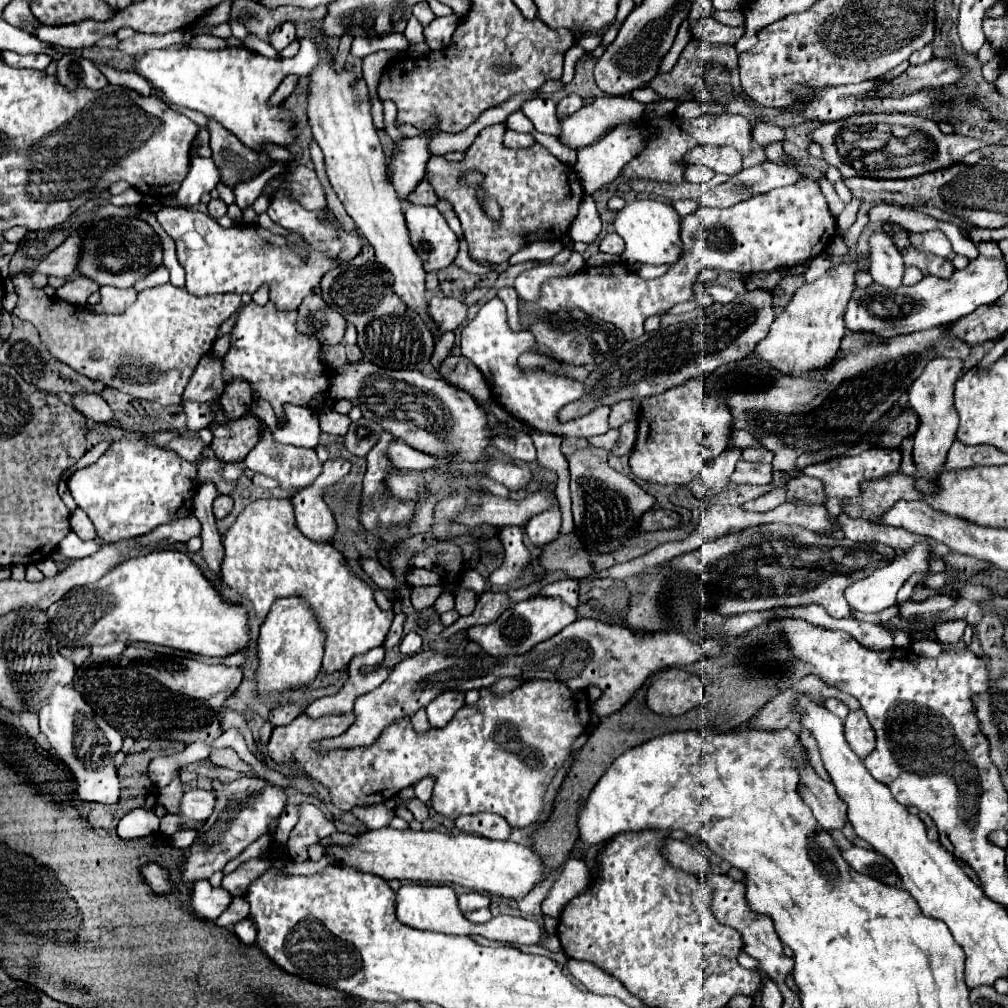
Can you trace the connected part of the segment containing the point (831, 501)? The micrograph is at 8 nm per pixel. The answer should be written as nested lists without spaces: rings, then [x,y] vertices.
[[[869,448],[869,450],[863,450],[859,456],[841,456],[841,458],[833,458],[833,460],[827,460],[827,462],[819,462],[819,464],[811,464],[803,470],[803,474],[807,476],[815,476],[819,480],[823,480],[823,486],[825,486],[825,492],[827,492],[827,512],[829,512],[829,518],[832,522],[832,537],[843,538],[843,533],[840,531],[838,524],[836,523],[837,517],[842,513],[840,501],[847,496],[859,496],[859,484],[861,480],[871,480],[871,478],[881,478],[881,476],[887,476],[895,470],[899,470],[899,464],[901,464],[901,454],[899,450],[895,448]]]

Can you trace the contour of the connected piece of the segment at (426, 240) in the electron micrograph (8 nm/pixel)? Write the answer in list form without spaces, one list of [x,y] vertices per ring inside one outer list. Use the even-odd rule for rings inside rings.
[[[409,204],[405,208],[405,218],[407,218],[411,244],[415,246],[417,254],[425,262],[427,272],[435,272],[435,270],[441,270],[441,268],[447,268],[449,264],[453,264],[453,260],[455,260],[455,256],[459,252],[459,240],[457,240],[455,232],[449,228],[449,224],[445,222],[443,214],[435,206]]]

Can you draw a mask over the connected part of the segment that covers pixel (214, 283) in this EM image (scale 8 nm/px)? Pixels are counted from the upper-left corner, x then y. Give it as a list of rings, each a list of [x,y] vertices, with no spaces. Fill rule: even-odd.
[[[167,206],[157,214],[159,224],[165,228],[165,232],[175,240],[177,244],[177,258],[181,266],[187,272],[187,292],[193,292],[195,296],[207,296],[207,294],[219,294],[219,292],[235,292],[235,294],[253,294],[261,284],[269,284],[271,288],[271,302],[279,310],[297,310],[301,300],[313,292],[315,286],[319,286],[323,274],[337,264],[351,260],[359,250],[361,250],[361,238],[357,234],[347,234],[343,232],[341,224],[335,220],[339,226],[339,238],[343,240],[343,254],[337,260],[331,260],[317,252],[313,246],[309,246],[305,240],[301,240],[295,232],[287,232],[287,236],[275,236],[273,232],[261,228],[261,226],[239,226],[239,228],[223,228],[217,224],[215,218],[195,212],[191,208],[179,208],[179,206]],[[305,246],[311,252],[311,258],[305,262],[303,258],[297,256],[297,248]]]

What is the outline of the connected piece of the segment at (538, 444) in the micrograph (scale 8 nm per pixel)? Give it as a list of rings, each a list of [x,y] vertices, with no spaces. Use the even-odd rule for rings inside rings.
[[[531,430],[533,444],[537,448],[537,462],[543,468],[553,470],[559,476],[557,482],[557,494],[563,494],[569,491],[569,470],[567,470],[567,460],[563,458],[559,446],[561,446],[561,436],[555,434],[543,434],[537,430]]]

